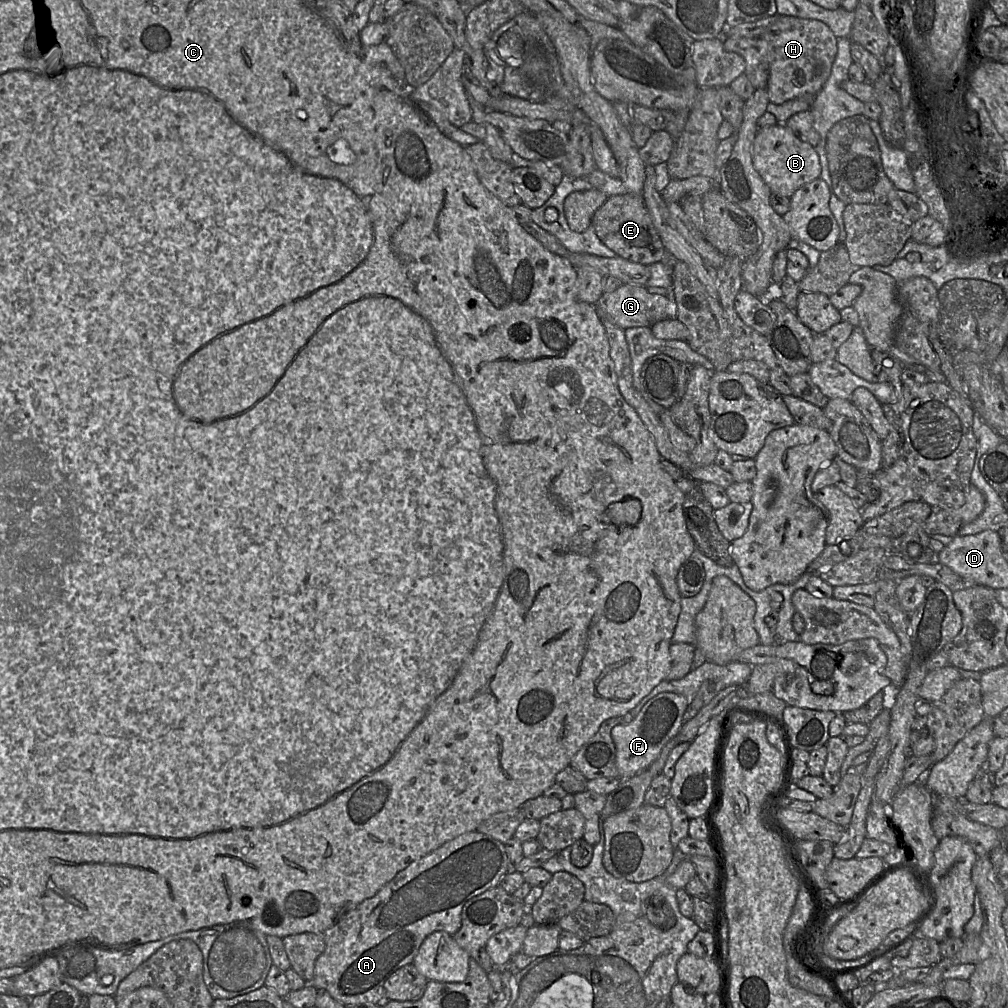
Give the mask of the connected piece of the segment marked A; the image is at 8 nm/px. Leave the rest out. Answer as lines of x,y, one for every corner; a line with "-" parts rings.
475,830
447,841
399,871
374,896
346,912
334,926
323,932
326,948
317,958
314,976
307,984
317,989
325,989
345,1006
363,1003
382,1005
386,1000
386,979
399,968
413,962
420,945
431,933
444,931
453,936
461,927
461,913
465,903
500,885
500,881
510,870
512,864
505,844
486,834

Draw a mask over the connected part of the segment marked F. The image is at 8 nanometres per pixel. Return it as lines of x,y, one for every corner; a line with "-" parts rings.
662,692
650,699
630,723
615,726
611,730
620,779
628,779
639,774
659,757
663,747
679,733
688,705
683,695

